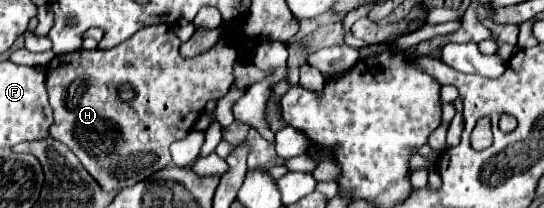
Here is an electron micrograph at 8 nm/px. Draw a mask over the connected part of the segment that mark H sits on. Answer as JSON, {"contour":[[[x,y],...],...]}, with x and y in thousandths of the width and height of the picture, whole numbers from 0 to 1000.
{"contour":[[[274,120],[208,236],[105,264],[86,313],[90,466],[112,466],[112,495],[94,495],[101,553],[94,659],[142,745],[189,918],[222,918],[307,803],[314,784],[311,697],[344,659],[381,486],[410,466],[428,409],[428,293],[436,274],[428,197],[406,188],[392,236],[355,284],[336,284],[329,216],[333,197],[314,120]]]}

